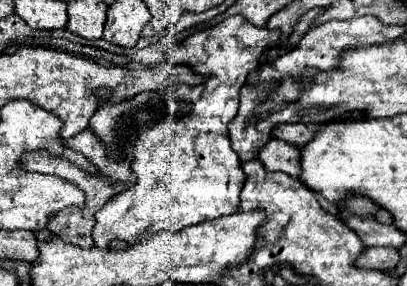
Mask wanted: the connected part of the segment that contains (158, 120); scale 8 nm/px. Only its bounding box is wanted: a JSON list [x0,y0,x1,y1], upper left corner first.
[88,16,280,248]

